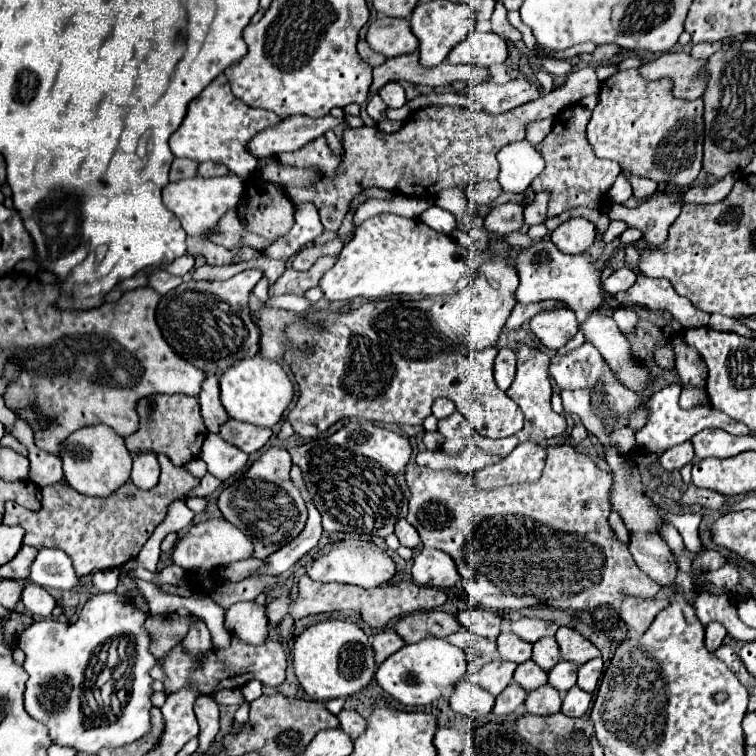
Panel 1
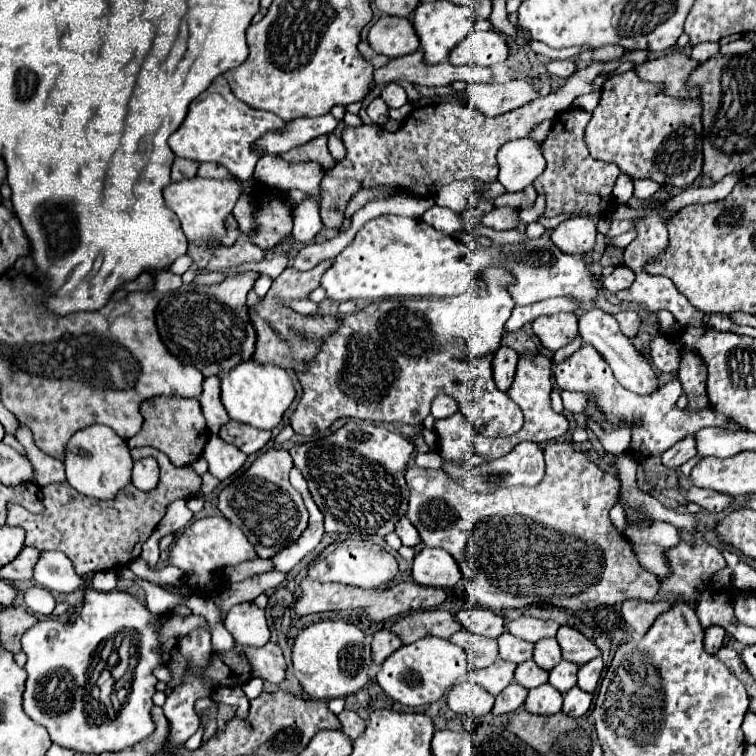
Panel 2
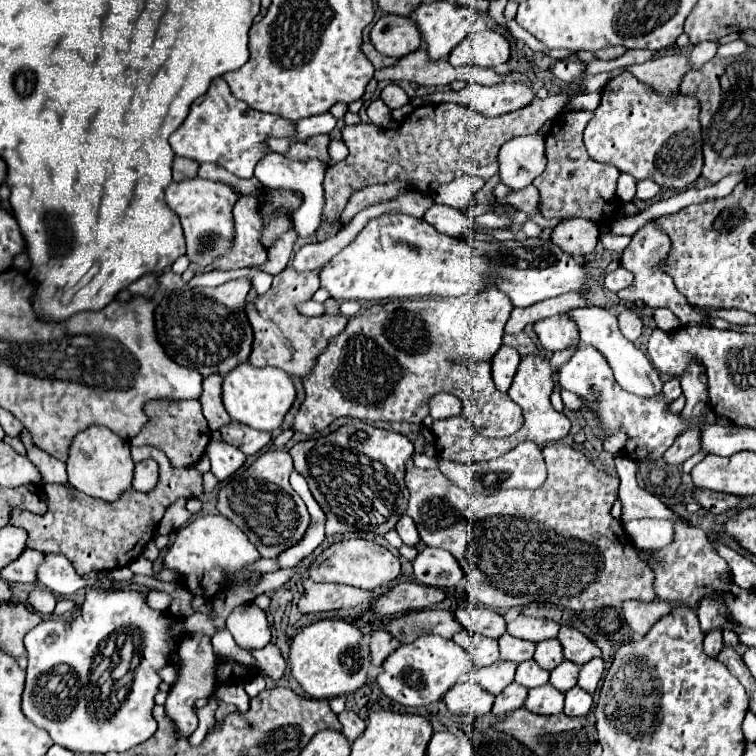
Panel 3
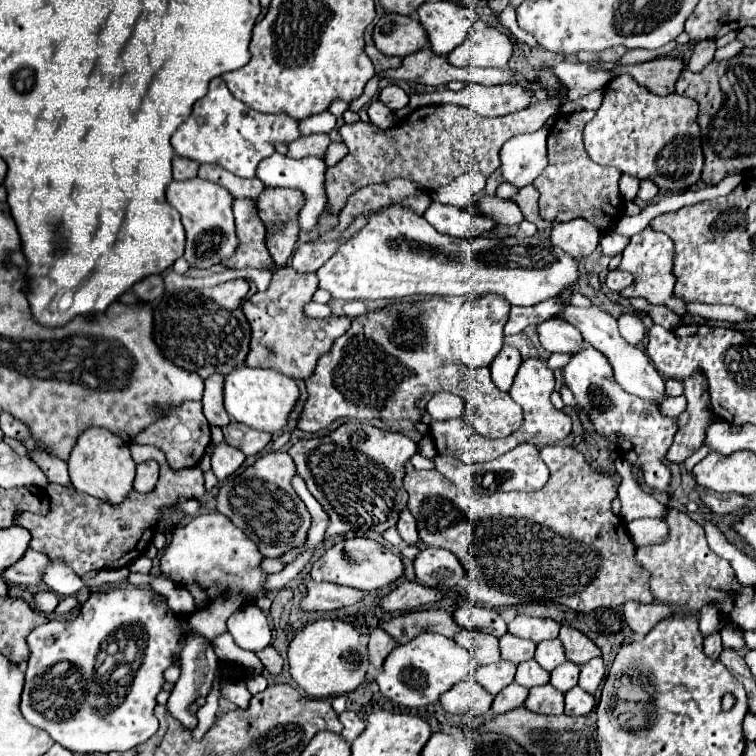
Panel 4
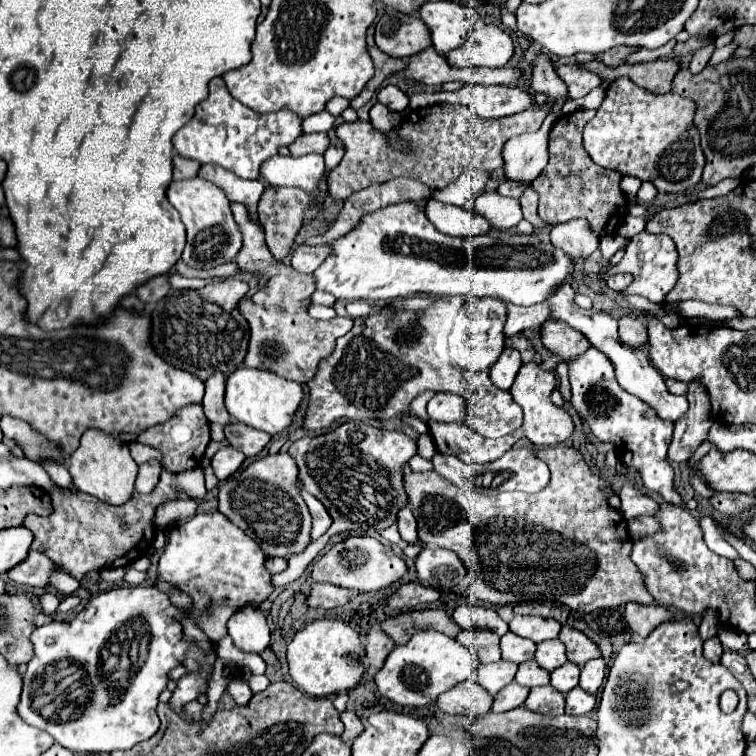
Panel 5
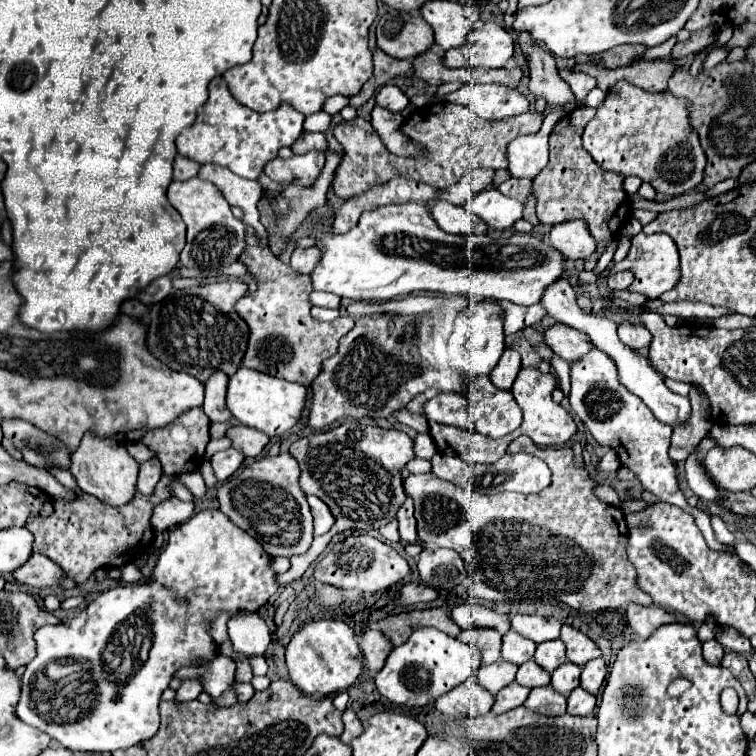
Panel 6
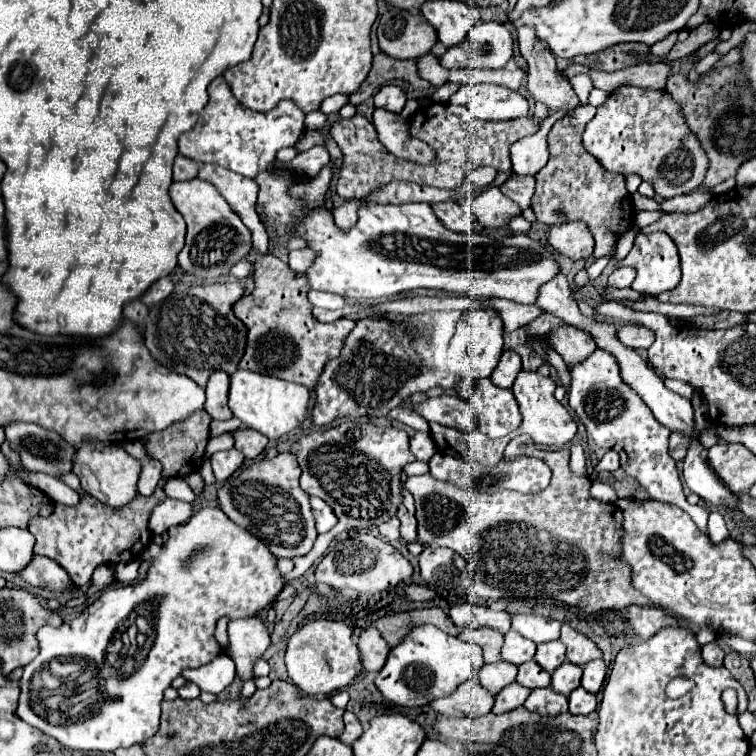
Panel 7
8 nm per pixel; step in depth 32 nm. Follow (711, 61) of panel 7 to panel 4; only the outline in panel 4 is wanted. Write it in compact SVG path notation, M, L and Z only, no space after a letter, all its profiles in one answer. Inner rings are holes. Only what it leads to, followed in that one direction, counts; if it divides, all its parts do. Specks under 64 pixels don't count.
M736 39L723 47L717 48L713 60L718 62L720 60L733 58L737 56L744 47L745 46Z

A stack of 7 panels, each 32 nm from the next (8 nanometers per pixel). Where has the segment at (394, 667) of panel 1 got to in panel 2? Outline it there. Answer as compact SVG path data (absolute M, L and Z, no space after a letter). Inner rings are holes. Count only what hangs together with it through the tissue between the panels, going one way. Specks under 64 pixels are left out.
M426 636L414 644L406 644L384 660L376 682L380 688L404 706L424 706L442 698L444 690L454 686L468 672L466 652L448 640Z

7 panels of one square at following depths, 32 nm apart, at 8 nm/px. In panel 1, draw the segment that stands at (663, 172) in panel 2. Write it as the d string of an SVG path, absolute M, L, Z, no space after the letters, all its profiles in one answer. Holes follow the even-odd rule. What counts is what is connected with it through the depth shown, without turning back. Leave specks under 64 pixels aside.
M638 68L616 72L600 84L598 104L588 122L588 142L598 158L616 160L624 170L688 188L702 170L704 102L682 100L672 94L672 80L646 80Z

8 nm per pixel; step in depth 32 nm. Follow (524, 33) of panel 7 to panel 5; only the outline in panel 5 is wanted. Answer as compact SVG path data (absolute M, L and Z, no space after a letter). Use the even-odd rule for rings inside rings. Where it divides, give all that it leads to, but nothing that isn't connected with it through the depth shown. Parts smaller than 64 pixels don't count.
M538 56L536 66L534 66L534 76L530 82L532 92L542 92L548 96L550 102L566 102L568 100L568 88L566 84L558 78L554 64L546 56Z

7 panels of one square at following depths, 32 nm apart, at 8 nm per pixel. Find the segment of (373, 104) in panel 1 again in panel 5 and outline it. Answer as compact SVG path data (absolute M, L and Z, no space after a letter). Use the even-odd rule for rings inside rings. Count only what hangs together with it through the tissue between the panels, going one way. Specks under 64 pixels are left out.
M374 104L370 108L370 122L374 128L378 128L380 132L390 132L392 128L396 128L400 124L400 114L388 110L384 104Z

